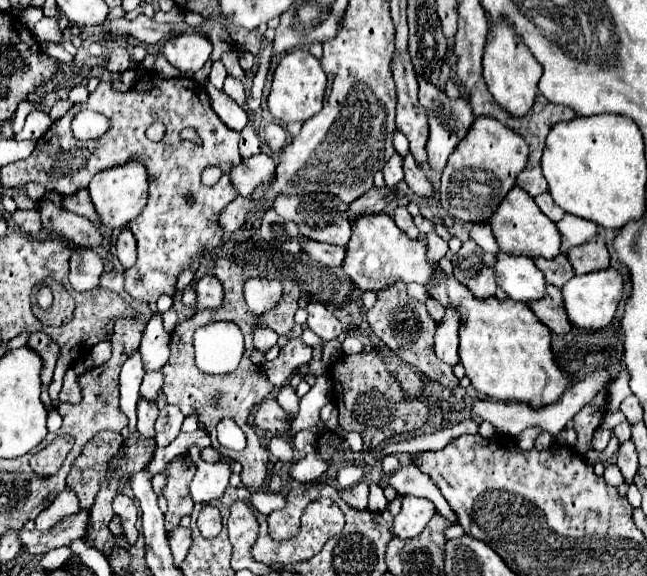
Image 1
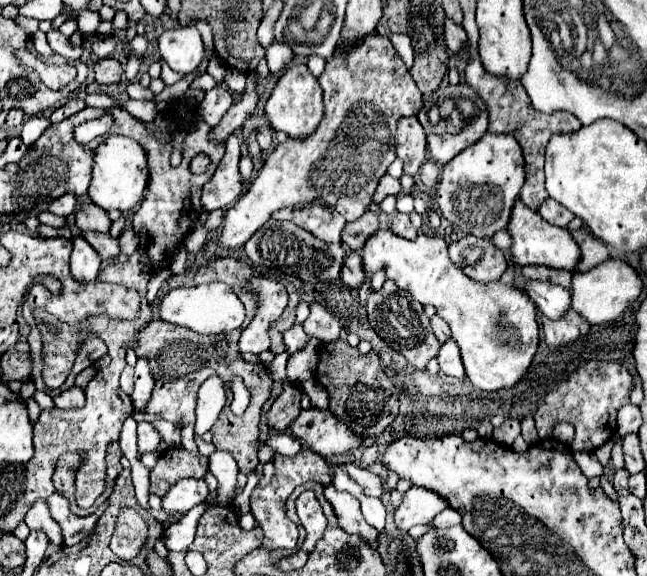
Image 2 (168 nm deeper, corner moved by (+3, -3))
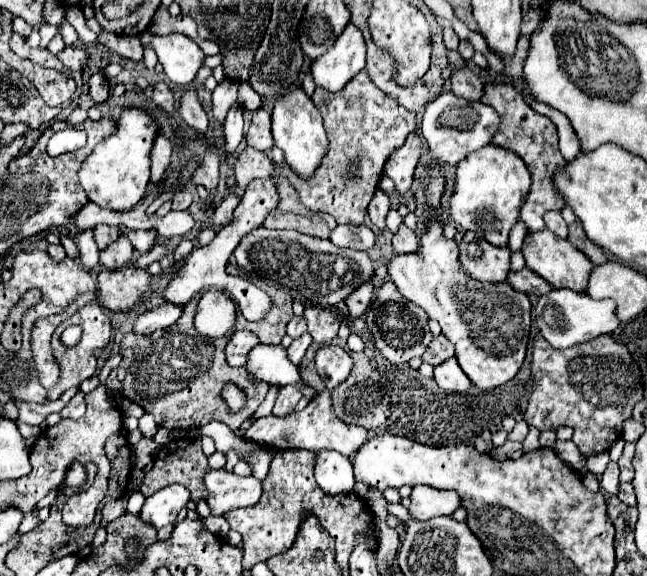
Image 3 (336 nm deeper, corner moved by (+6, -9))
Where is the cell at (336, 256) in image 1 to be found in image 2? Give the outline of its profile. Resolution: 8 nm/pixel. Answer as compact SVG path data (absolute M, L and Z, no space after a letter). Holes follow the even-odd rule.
M347 250L345 252L345 260L341 266L341 274L339 278L349 286L349 288L359 288L365 282L365 274L363 274L363 266L361 266L361 258L359 258L359 250Z

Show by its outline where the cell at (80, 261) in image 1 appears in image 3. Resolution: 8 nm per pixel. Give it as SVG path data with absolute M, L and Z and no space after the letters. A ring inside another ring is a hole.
M84 230L84 232L78 232L74 236L74 242L80 250L80 262L88 268L88 270L94 270L98 266L98 246L94 242L94 232L92 230Z

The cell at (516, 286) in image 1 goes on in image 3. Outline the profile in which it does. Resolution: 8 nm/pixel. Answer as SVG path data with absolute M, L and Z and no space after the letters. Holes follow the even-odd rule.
M552 290L548 294L548 302L552 302L560 314L560 322L562 328L556 329L539 329L544 340L548 340L548 344L554 350L564 350L564 348L572 348L576 344L582 342L590 342L602 334L610 334L618 328L618 318L616 318L616 302L614 300L592 300L586 294L578 294L572 290Z

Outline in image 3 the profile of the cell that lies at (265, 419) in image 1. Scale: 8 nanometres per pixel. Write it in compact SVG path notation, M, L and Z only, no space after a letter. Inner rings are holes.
M284 386L284 388L280 388L272 414L276 414L276 416L290 414L296 408L300 398L302 398L302 392L300 392L298 386Z

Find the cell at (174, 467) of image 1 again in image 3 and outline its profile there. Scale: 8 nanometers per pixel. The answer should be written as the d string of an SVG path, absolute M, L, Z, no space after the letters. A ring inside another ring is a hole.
M178 438L178 440L172 440L172 442L168 442L166 446L162 446L158 450L154 466L152 466L152 470L146 472L140 490L142 490L144 496L152 496L154 492L178 482L178 484L182 484L190 490L191 501L197 503L198 500L206 500L206 496L208 496L204 484L204 476L208 472L210 472L210 466L208 466L206 454L202 452L200 438Z

